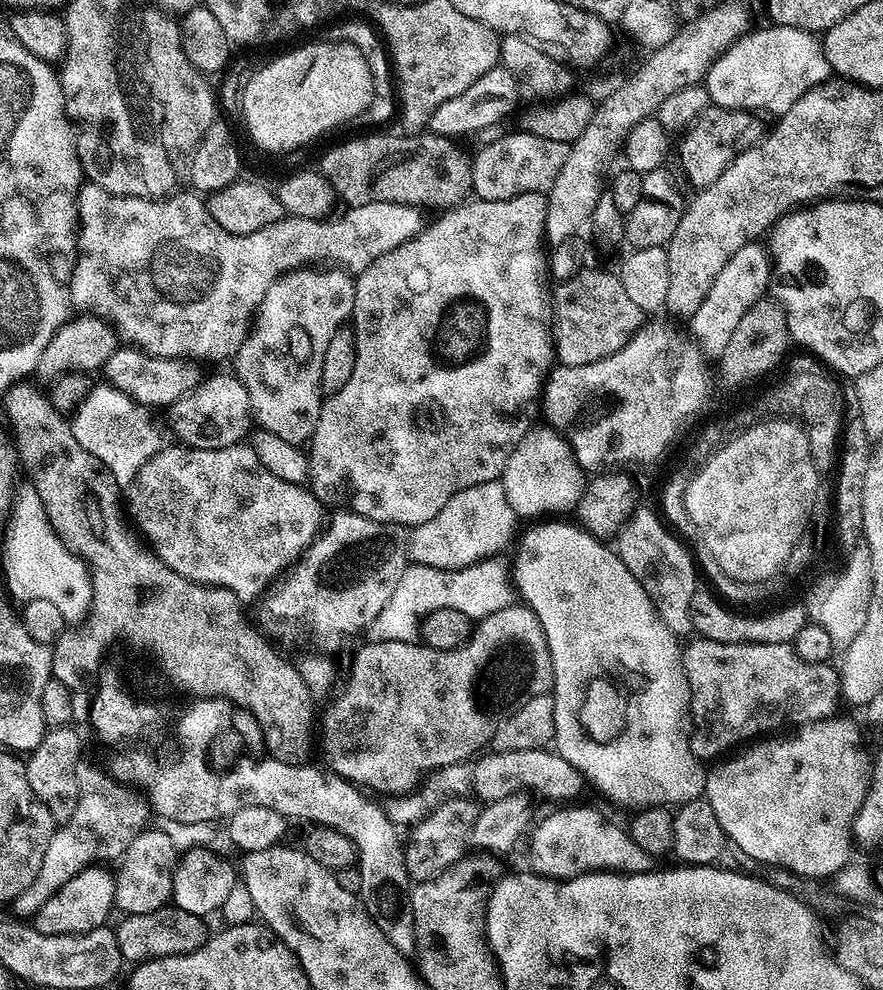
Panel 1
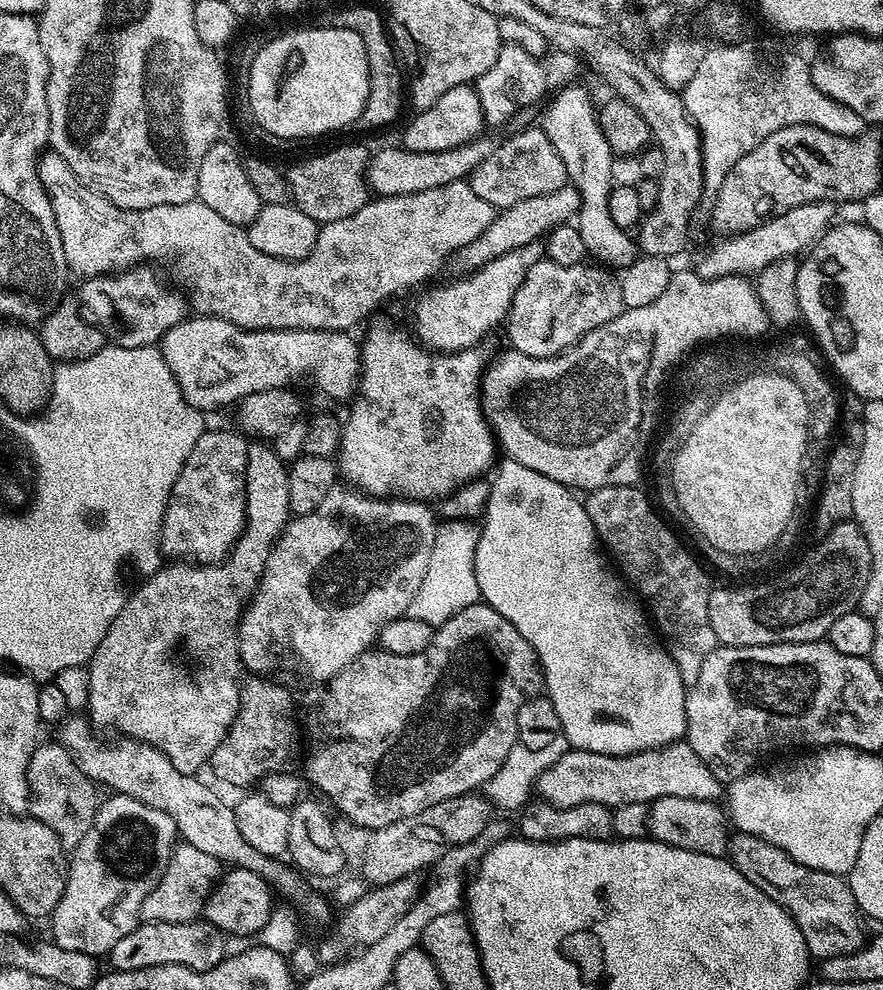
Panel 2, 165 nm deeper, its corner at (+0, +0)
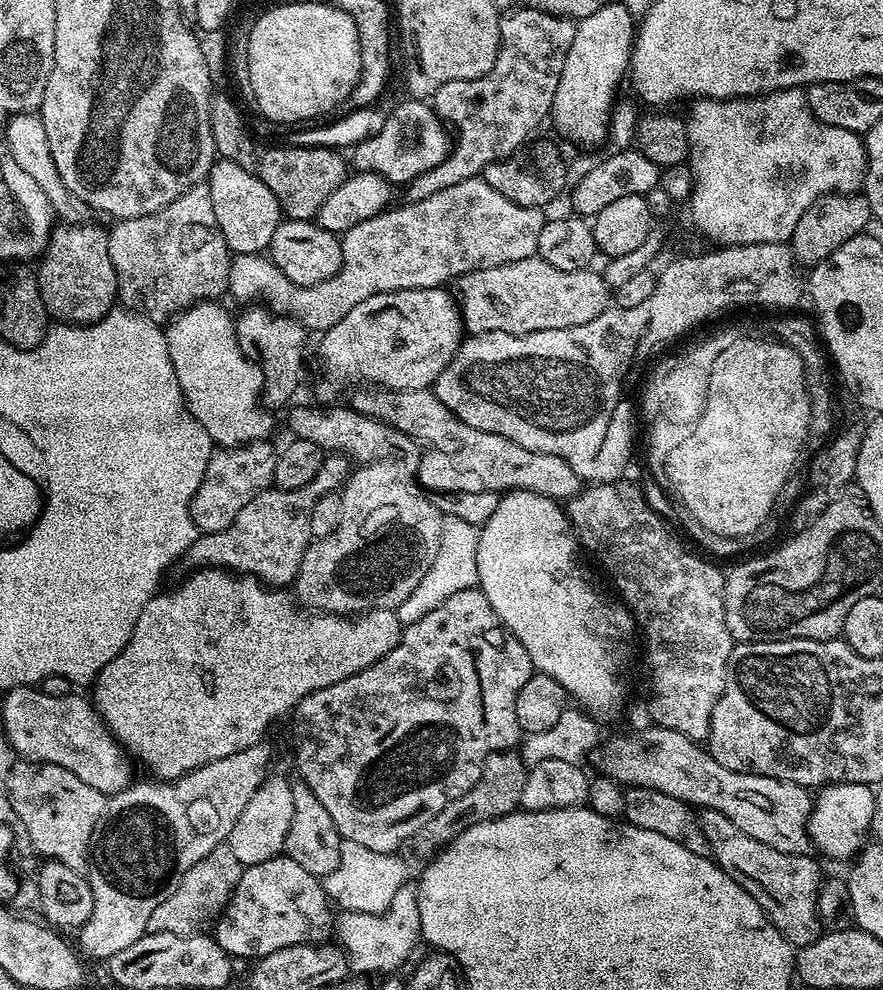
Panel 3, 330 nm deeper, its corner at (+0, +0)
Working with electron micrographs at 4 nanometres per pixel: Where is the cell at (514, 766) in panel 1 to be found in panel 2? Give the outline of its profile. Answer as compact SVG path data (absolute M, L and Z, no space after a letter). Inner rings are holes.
M677 742L667 744L664 748L651 748L621 756L571 747L536 780L534 792L539 799L559 808L598 802L613 809L626 806L626 802L649 805L658 798L671 796L719 801L722 785L718 778L714 778L714 774L710 774L710 766L706 766L706 762L694 754L687 742Z

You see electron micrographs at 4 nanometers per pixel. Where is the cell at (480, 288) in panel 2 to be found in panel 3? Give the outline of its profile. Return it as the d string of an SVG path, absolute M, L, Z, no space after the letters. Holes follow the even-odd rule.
M411 288L374 294L374 298L358 302L342 322L319 337L320 360L329 381L317 386L317 394L324 400L334 399L336 388L332 384L339 380L356 384L352 386L375 386L393 392L431 389L466 336L457 297L444 291L448 290Z

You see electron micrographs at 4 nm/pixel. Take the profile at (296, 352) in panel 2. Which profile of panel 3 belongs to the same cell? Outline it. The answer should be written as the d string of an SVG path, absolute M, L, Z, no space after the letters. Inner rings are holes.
M372 386L353 392L356 393L350 404L357 412L402 430L402 434L427 449L418 460L418 473L421 476L418 484L429 493L469 492L469 497L474 498L483 492L505 494L520 489L534 491L554 501L567 502L579 495L582 489L580 476L574 474L574 470L570 470L570 466L566 466L558 454L526 450L526 446L518 446L518 442L510 442L510 438L486 434L486 430L474 430L474 426L466 426L466 422L442 406L435 391L419 388L393 392Z

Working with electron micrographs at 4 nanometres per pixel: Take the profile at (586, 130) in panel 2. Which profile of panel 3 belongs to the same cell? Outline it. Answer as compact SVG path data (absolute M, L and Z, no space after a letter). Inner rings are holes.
M610 2L602 10L575 21L575 25L574 42L570 42L570 54L566 54L562 78L558 78L550 120L566 139L576 144L604 144L609 139L609 116L618 96L616 87L620 79L628 76L637 25L623 2Z

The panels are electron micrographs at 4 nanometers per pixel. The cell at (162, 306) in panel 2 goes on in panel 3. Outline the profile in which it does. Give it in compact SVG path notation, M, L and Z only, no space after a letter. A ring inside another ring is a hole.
M207 183L195 184L193 188L186 190L178 198L174 198L174 202L154 210L154 214L146 214L145 216L130 218L129 220L117 220L111 226L113 228L109 227L107 229L110 262L114 264L118 300L123 307L130 308L133 312L139 312L141 316L148 316L151 320L167 322L179 316L181 312L186 311L193 304L219 301L221 299L220 295L225 295L228 292L228 279L230 278L233 253L228 251L226 238L222 238L222 230L218 230L218 218L214 218L214 206L210 203L210 190Z

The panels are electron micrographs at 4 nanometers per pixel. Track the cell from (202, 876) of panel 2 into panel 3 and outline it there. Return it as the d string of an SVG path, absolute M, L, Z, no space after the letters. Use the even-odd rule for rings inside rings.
M227 843L219 844L202 862L194 862L190 870L186 870L186 878L178 882L178 890L166 898L150 914L148 931L158 934L178 934L179 936L195 936L211 929L224 913L224 907L230 902L234 890L238 886L238 878L242 878L245 865L234 858Z

